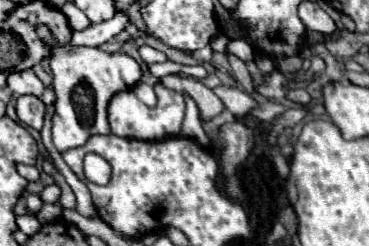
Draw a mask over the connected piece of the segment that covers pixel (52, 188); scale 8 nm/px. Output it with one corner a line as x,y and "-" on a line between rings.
56,183
48,185
48,187
42,191
40,199
42,199
42,203
54,203
54,205
58,205
58,201
60,201
60,187
58,187

